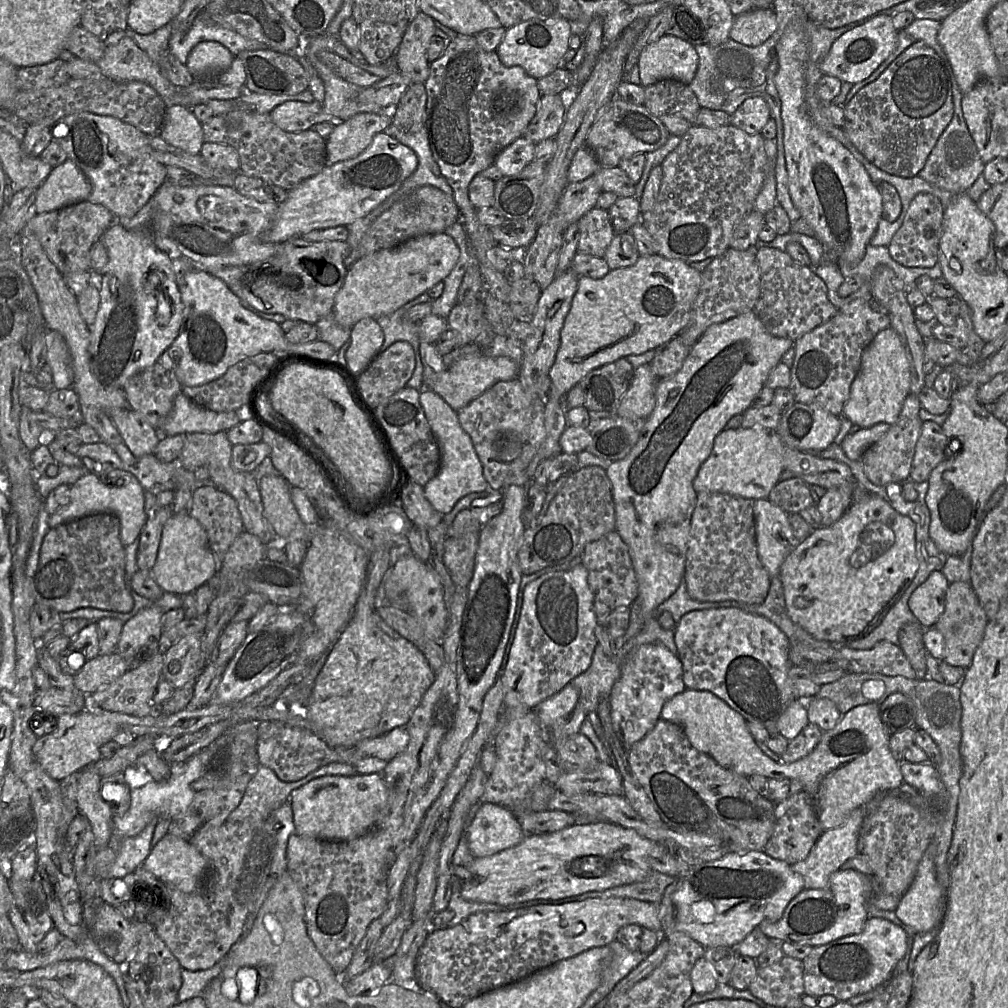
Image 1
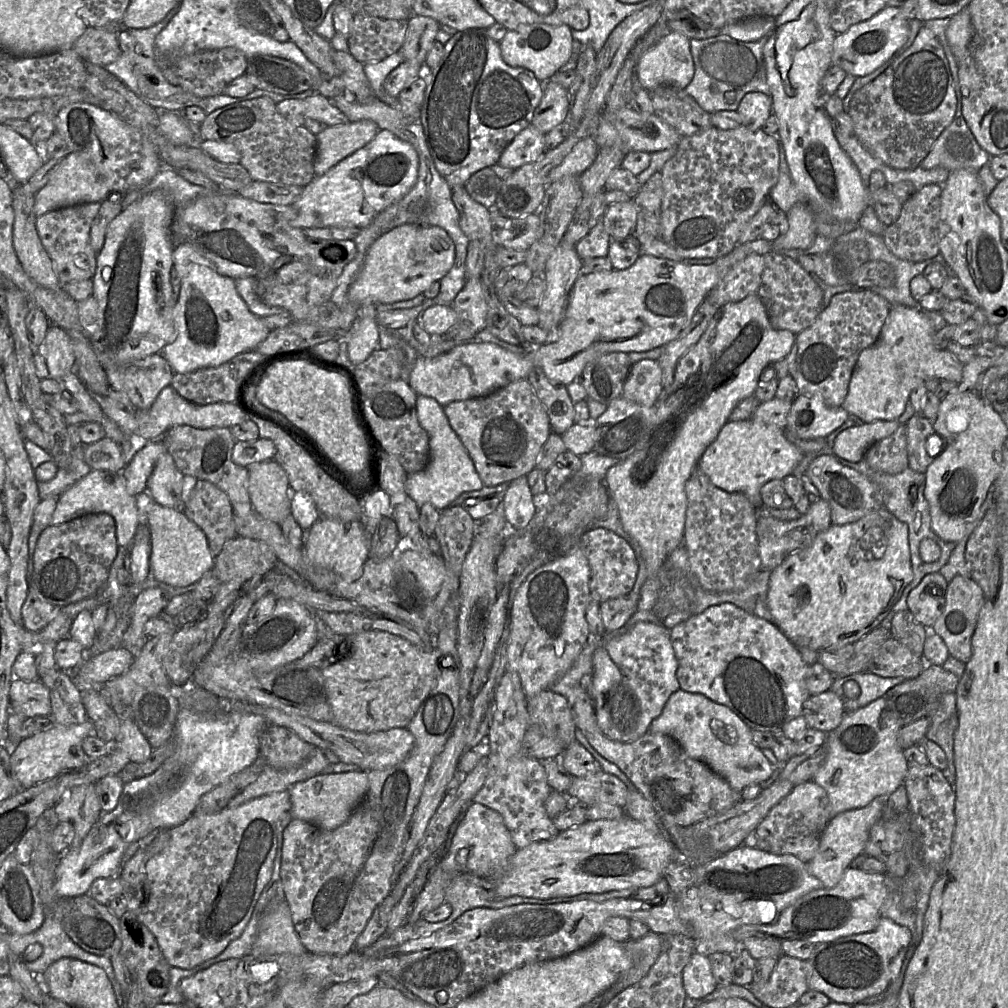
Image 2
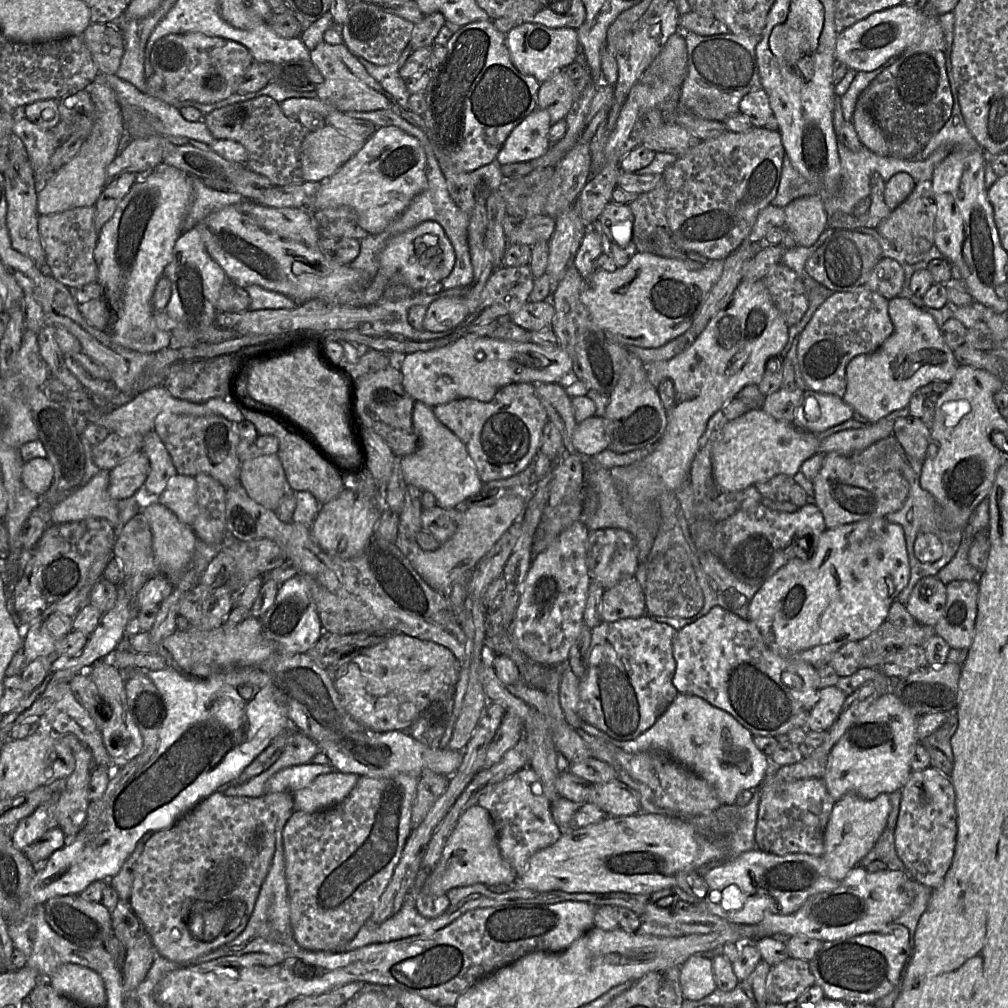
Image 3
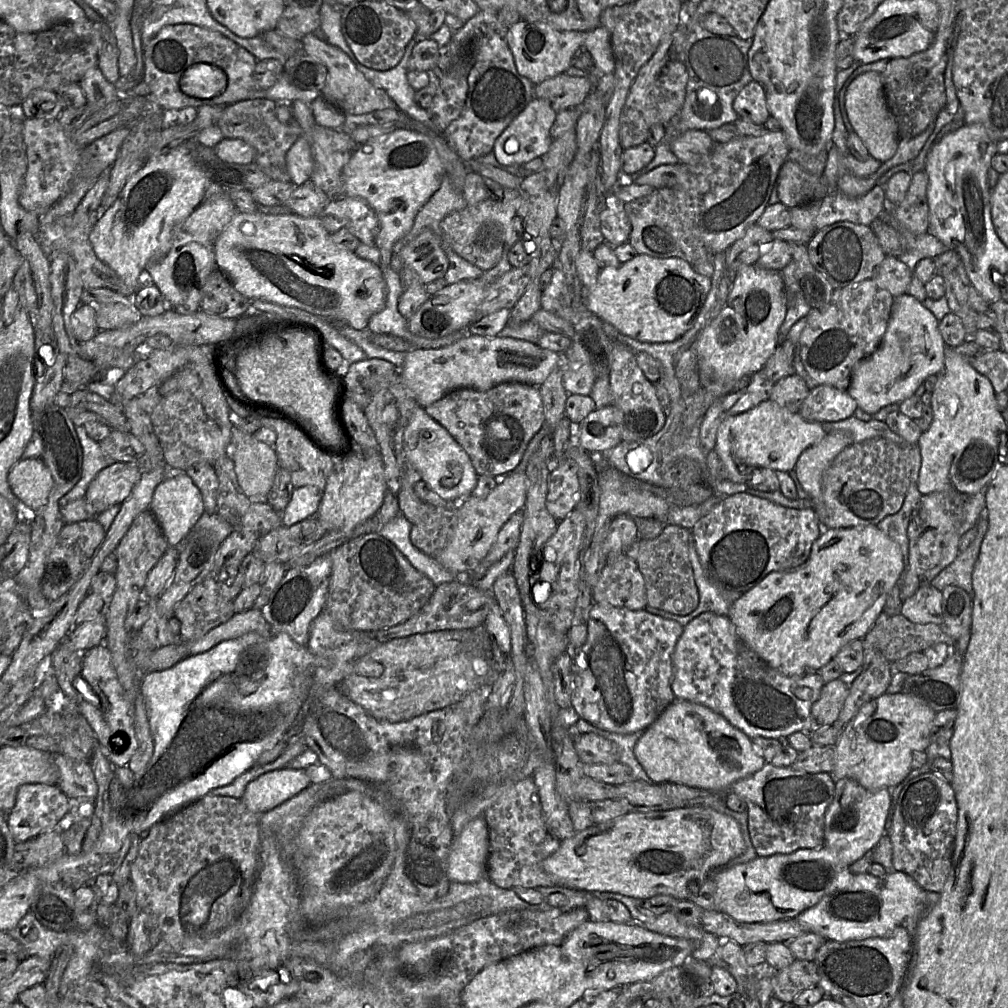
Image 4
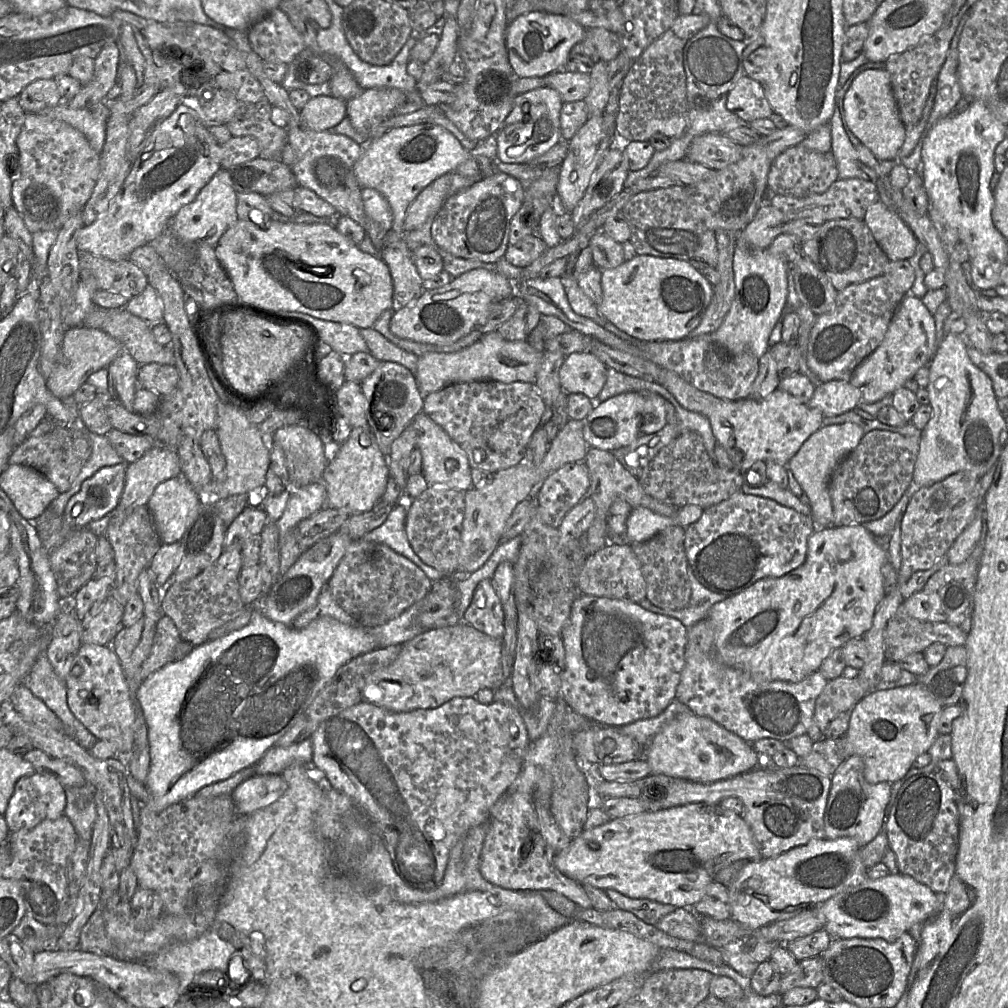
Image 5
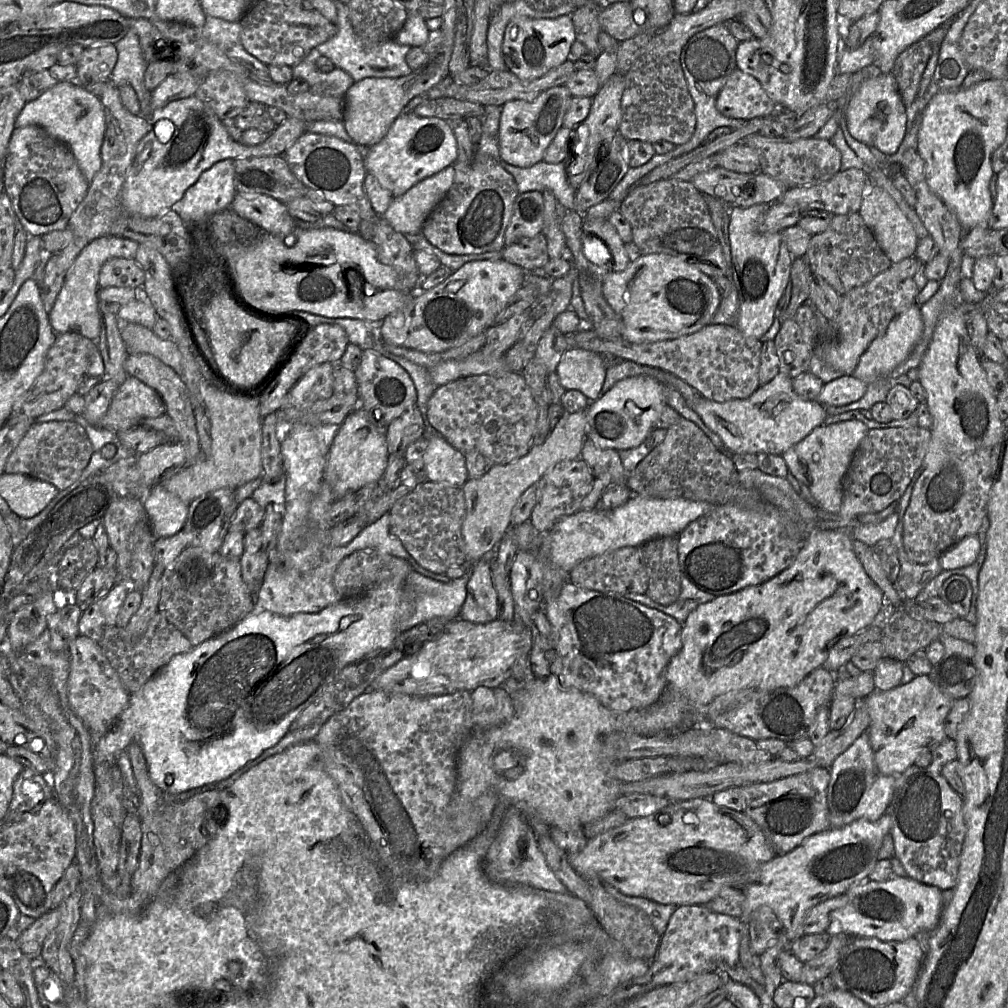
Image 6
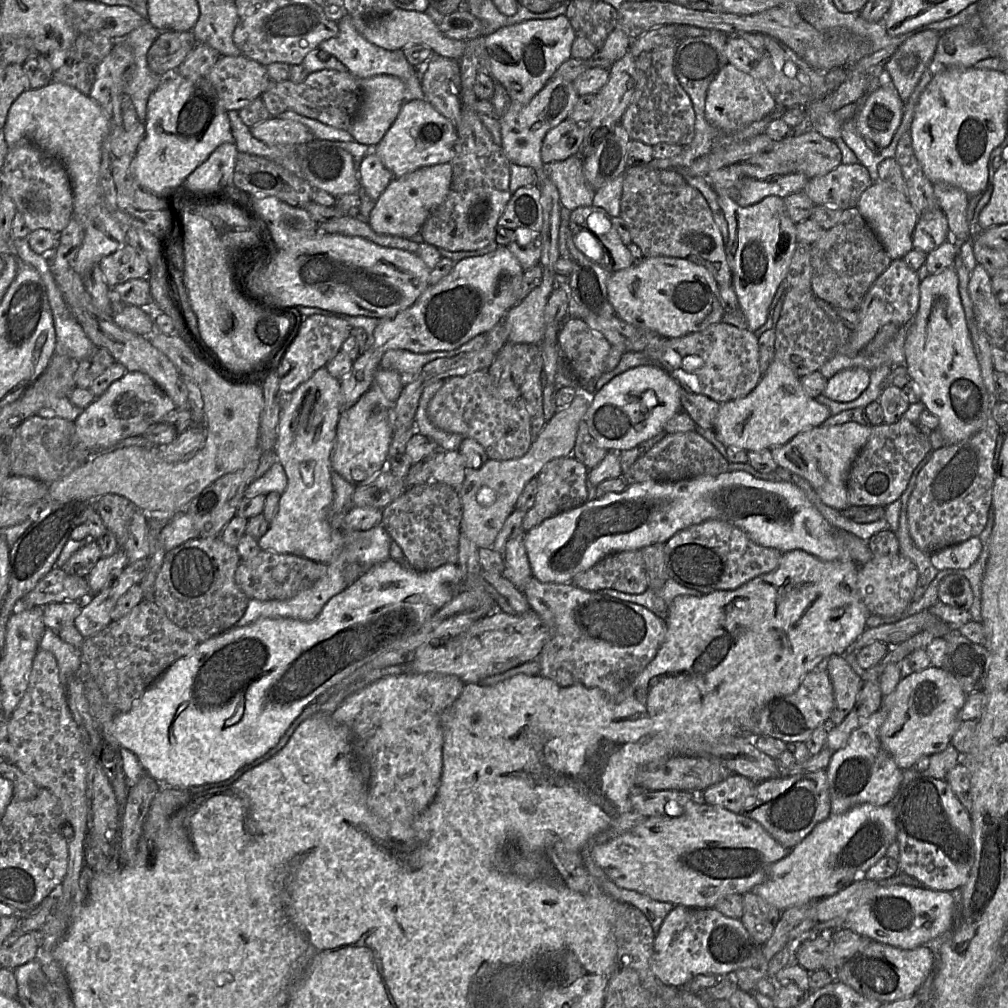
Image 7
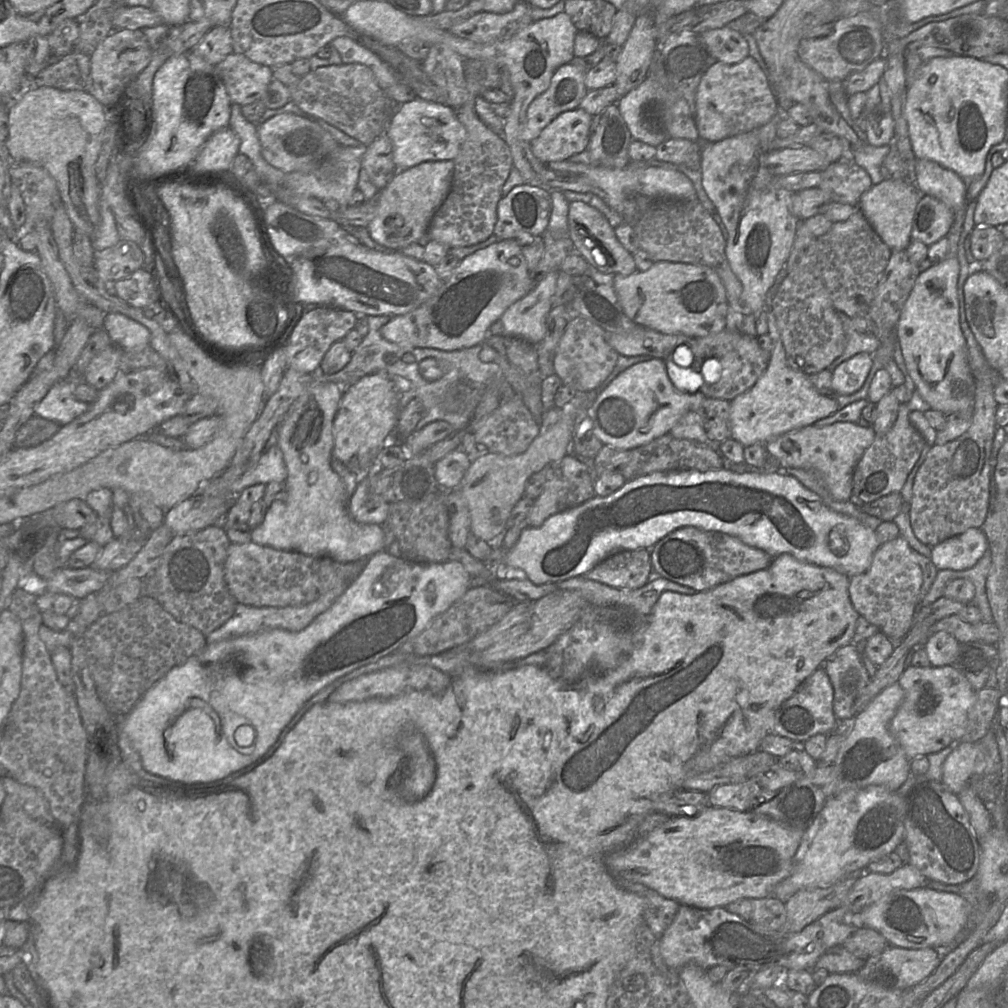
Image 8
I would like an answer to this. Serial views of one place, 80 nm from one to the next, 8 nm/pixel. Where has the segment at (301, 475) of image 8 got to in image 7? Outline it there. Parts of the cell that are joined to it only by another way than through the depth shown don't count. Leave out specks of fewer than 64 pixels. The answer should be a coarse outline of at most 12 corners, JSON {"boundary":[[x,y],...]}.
{"boundary":[[324,366],[281,397],[286,473],[262,550],[328,564],[340,381]]}

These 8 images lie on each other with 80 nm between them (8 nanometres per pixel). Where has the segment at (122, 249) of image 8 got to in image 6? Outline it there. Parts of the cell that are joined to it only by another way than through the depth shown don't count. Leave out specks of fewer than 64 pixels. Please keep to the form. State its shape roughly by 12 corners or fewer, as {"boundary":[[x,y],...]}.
{"boundary":[[111,258],[99,271],[100,289],[141,290],[144,270],[132,258]]}

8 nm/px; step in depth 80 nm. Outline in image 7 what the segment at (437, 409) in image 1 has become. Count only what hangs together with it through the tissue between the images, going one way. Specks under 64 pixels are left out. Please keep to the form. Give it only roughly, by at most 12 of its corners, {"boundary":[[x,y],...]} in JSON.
{"boundary":[[438,450],[432,480],[458,489],[466,462],[460,451]]}

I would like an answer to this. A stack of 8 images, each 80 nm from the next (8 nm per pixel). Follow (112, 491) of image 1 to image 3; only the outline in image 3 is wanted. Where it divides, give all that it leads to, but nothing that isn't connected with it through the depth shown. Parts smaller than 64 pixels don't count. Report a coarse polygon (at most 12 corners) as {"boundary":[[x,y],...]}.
{"boundary":[[109,471],[55,504],[52,524],[104,518],[116,530],[119,501]]}

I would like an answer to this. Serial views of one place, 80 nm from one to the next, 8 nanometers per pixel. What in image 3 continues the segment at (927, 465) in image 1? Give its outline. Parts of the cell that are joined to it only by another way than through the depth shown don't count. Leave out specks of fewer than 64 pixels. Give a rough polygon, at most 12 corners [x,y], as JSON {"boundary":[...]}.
{"boundary":[[921,418],[896,419],[893,434],[910,457],[922,462],[933,442]]}

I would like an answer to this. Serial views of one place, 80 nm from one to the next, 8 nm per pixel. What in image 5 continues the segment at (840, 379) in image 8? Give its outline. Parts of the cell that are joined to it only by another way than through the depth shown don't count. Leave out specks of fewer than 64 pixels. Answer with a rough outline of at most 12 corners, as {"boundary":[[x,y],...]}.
{"boundary":[[850,381],[816,387],[808,406],[824,416],[852,411],[861,402]]}

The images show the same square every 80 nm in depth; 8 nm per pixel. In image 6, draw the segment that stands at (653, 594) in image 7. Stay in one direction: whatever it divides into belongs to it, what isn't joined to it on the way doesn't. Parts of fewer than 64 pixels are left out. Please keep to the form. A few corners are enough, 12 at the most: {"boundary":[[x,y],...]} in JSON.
{"boundary":[[683,578],[680,596],[670,605],[646,594],[624,597],[662,612],[683,625],[699,605],[718,596]]}

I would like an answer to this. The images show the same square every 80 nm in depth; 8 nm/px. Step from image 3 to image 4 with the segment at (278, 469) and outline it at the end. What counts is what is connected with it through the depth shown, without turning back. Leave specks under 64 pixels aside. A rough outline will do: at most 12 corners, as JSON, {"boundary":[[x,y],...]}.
{"boundary":[[234,425],[228,454],[243,493],[267,502],[275,450]]}

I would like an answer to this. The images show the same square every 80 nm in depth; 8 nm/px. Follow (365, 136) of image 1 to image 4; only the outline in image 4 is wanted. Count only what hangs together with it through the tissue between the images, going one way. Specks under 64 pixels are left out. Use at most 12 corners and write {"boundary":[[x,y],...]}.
{"boundary":[[301,136],[288,150],[286,166],[296,186],[310,181],[314,160]]}

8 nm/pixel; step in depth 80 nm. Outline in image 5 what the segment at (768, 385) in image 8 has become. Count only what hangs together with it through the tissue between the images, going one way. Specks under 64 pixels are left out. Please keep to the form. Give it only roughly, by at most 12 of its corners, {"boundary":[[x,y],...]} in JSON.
{"boundary":[[665,369],[661,383],[705,416],[735,470],[786,466],[823,413],[776,389],[726,400]]}

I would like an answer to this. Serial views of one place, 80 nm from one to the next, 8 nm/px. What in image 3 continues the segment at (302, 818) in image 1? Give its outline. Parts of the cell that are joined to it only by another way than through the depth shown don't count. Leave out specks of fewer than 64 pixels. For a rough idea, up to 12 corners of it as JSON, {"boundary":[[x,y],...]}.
{"boundary":[[318,776],[292,793],[298,811],[315,813],[341,803],[359,776]]}

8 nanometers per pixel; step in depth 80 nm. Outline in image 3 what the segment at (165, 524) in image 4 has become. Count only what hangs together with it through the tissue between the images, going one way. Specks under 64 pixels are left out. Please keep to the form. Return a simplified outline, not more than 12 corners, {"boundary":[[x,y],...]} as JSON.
{"boundary":[[174,475],[156,501],[192,526],[195,478]]}

